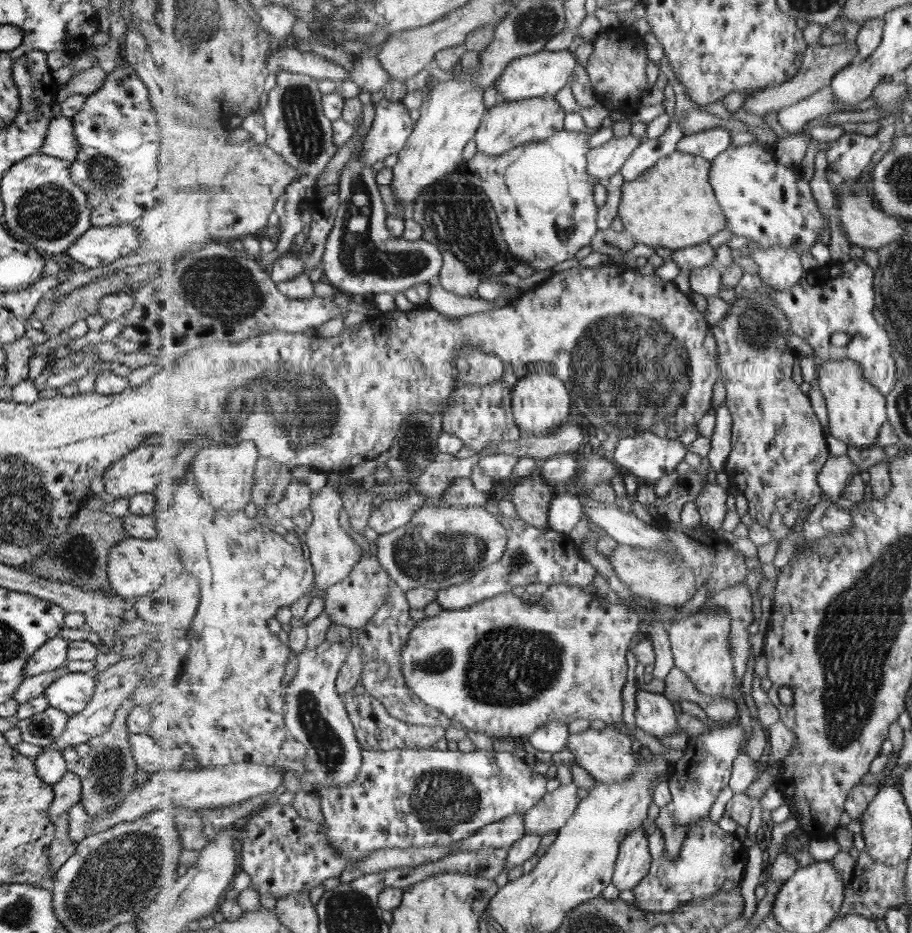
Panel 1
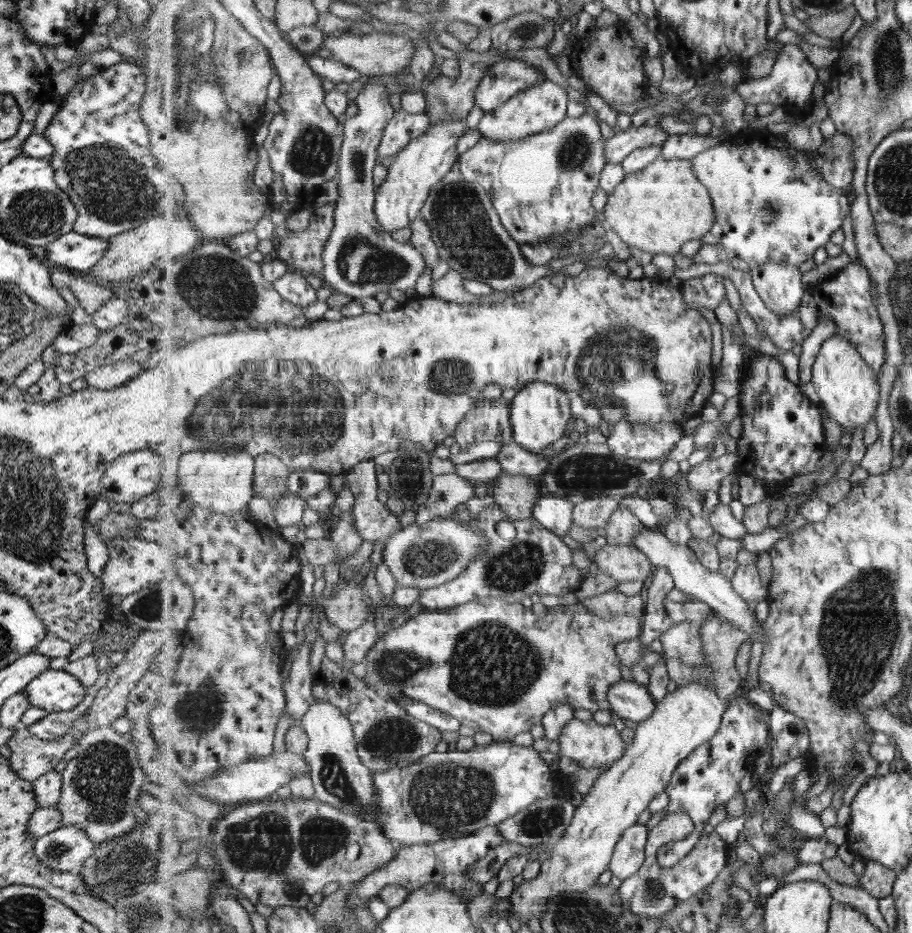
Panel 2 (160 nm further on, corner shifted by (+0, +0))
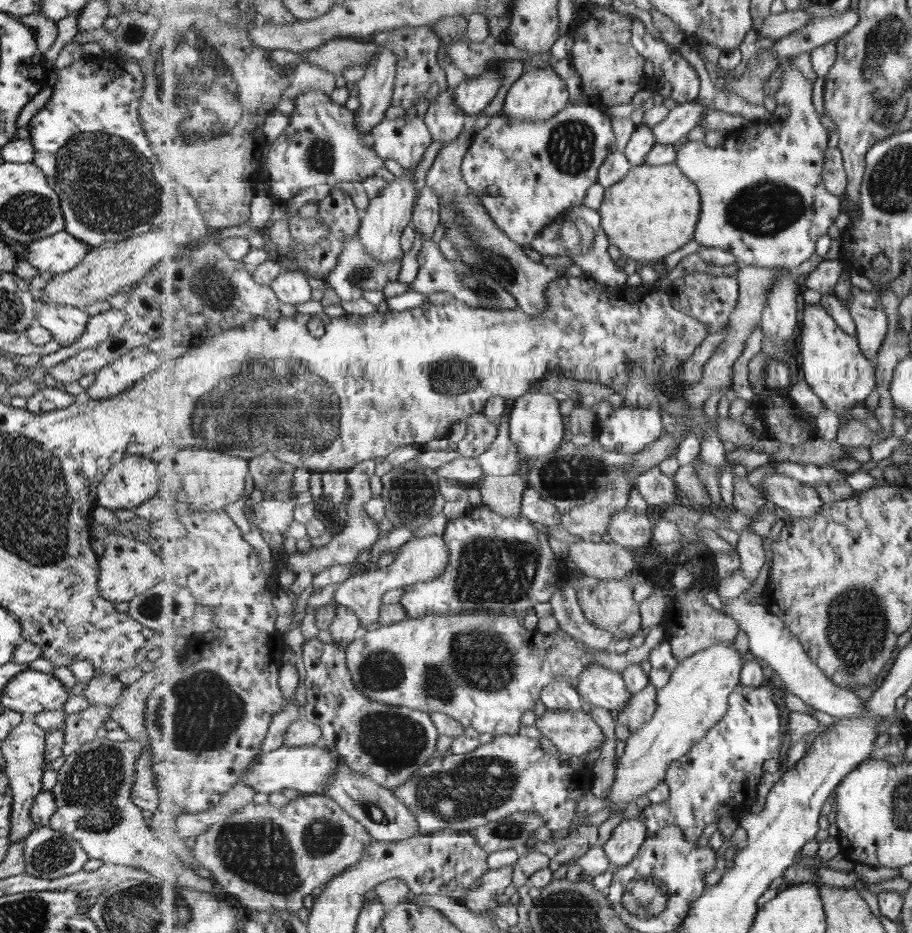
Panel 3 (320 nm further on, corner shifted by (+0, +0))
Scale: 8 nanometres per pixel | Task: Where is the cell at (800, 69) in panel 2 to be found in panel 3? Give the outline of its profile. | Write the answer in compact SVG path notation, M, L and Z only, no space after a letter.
M790 56L785 63L781 64L786 68L784 72L784 83L782 84L781 90L776 94L775 100L777 104L782 104L788 107L790 112L788 119L775 120L772 123L765 124L759 122L752 122L749 125L742 127L741 129L734 129L727 134L723 145L717 147L709 147L700 141L689 141L685 143L678 150L678 157L676 163L679 168L698 186L700 194L703 200L703 212L698 229L695 230L695 242L700 247L717 247L725 250L730 254L733 254L740 265L744 266L759 266L761 268L779 267L787 268L788 271L794 272L798 266L802 266L803 262L816 253L817 242L825 235L833 224L839 214L846 211L845 200L843 196L831 194L830 190L827 190L825 175L823 174L824 166L826 165L826 150L827 142L829 142L829 133L825 126L821 124L821 118L819 118L819 112L815 110L815 104L813 104L813 82L810 78L807 78L798 66L792 64L793 56Z

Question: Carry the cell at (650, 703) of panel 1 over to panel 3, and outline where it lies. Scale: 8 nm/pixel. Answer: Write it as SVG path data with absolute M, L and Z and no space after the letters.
M597 664L589 665L580 680L578 694L583 700L613 714L625 710L627 702L633 698L622 672Z

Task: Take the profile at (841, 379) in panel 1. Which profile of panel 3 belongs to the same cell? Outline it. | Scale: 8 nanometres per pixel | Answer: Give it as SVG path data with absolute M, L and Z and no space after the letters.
M823 302L802 304L799 335L799 352L804 378L815 394L831 411L845 414L846 410L862 405L871 396L878 384L875 375L874 360L868 359L860 350L858 336L843 332L833 316L825 310Z

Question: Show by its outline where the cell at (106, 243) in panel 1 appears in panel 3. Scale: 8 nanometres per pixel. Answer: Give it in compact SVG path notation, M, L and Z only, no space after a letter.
M64 231L29 242L23 258L31 268L45 275L59 275L75 268L92 248Z

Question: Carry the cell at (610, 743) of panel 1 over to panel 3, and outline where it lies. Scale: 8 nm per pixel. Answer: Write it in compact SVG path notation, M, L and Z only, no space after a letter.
M583 710L549 712L536 720L541 736L547 737L558 750L572 756L585 756L605 744L601 726Z

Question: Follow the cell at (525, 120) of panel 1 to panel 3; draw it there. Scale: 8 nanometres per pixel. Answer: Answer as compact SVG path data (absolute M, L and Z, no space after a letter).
M552 64L547 67L525 68L522 75L511 85L505 96L504 115L512 121L546 121L556 116L570 104L565 80L555 72Z

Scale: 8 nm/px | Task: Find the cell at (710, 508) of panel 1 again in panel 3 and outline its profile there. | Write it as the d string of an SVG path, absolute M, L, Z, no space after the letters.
M658 467L645 471L636 481L642 498L652 505L678 503L679 487L674 477L663 474Z

